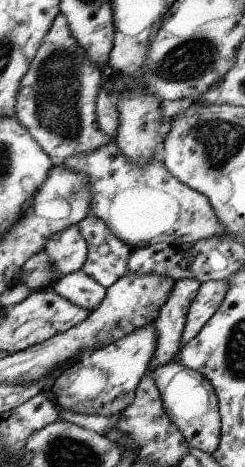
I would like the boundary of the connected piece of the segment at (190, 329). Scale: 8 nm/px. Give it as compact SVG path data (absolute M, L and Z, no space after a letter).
M225 280L201 282L195 297L191 299L185 317L180 345L187 343L199 333L205 322L217 311L225 297L228 283Z

